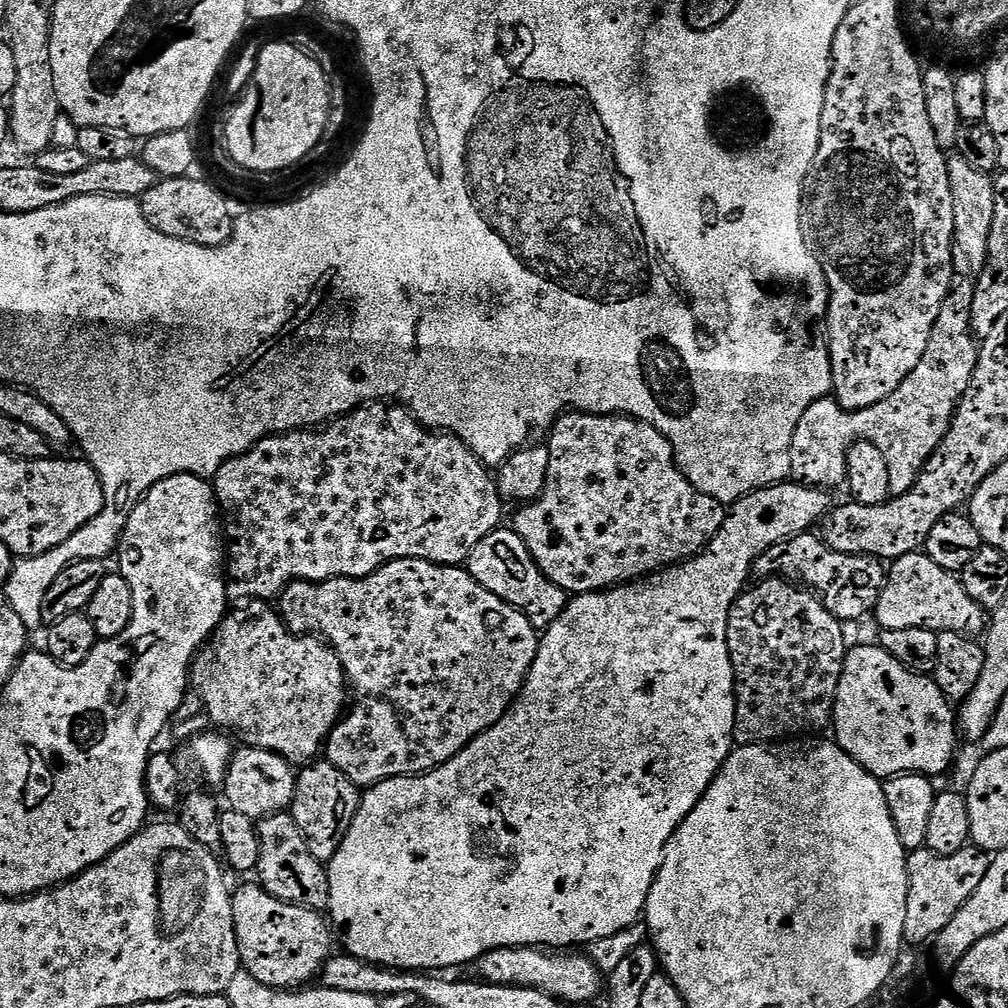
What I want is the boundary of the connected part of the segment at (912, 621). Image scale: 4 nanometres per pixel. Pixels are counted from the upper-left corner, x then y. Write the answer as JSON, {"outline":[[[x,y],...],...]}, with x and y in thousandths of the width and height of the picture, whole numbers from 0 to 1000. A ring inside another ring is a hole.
{"outline":[[[916,547],[904,548],[884,557],[879,567],[879,578],[867,604],[867,612],[876,625],[924,622],[925,626],[975,628],[978,623],[978,607],[958,589],[951,570],[935,565]]]}

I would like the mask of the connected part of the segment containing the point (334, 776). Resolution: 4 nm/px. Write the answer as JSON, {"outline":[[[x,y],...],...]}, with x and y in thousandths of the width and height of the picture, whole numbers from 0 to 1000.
{"outline":[[[310,756],[297,763],[288,808],[306,832],[308,847],[312,847],[312,851],[324,855],[335,847],[335,839],[339,839],[339,831],[343,831],[347,815],[351,815],[351,808],[355,808],[358,789],[355,779],[347,776],[347,772],[330,758]]]}

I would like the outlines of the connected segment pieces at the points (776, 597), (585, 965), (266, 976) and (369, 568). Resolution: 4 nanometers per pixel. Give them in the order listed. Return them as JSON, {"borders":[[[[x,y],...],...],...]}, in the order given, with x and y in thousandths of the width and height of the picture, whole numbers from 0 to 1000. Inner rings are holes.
{"borders":[[[[758,573],[753,578],[754,580],[751,583],[743,582],[735,587],[726,598],[722,624],[720,625],[722,648],[724,649],[724,657],[730,674],[730,725],[735,731],[738,729],[738,732],[746,736],[770,736],[775,732],[790,732],[798,728],[794,726],[813,726],[817,721],[820,723],[825,716],[825,701],[829,695],[831,677],[835,673],[835,665],[837,664],[839,650],[839,638],[837,639],[838,620],[830,615],[827,609],[823,609],[823,605],[819,605],[819,601],[813,593],[797,582],[777,573]]],[[[532,938],[523,940],[491,940],[471,953],[471,967],[484,976],[509,976],[519,980],[538,982],[551,992],[560,992],[565,998],[583,996],[597,984],[597,964],[583,948],[549,946]]],[[[257,876],[242,877],[230,885],[230,906],[241,963],[264,978],[279,982],[301,981],[316,969],[321,955],[330,947],[330,922],[314,902],[280,895]]],[[[366,399],[352,406],[348,411],[342,411],[322,420],[320,424],[313,427],[318,429],[287,427],[277,431],[267,431],[238,452],[228,454],[215,466],[212,483],[214,499],[220,509],[220,528],[224,533],[224,578],[227,596],[273,596],[282,586],[282,582],[291,575],[315,576],[333,575],[336,571],[366,571],[369,567],[374,567],[380,560],[392,556],[426,556],[432,560],[456,562],[463,557],[470,542],[474,542],[474,538],[482,534],[482,530],[497,523],[499,516],[496,515],[500,512],[502,500],[496,491],[496,485],[492,482],[489,469],[484,469],[487,467],[454,434],[421,424],[412,412],[400,403],[402,404],[397,399]]]]}

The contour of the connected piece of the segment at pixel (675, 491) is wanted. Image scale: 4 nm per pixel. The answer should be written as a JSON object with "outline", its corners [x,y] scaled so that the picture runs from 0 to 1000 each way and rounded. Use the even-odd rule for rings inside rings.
{"outline":[[[563,407],[553,416],[546,426],[548,437],[543,438],[546,446],[546,466],[544,476],[540,479],[540,489],[533,496],[527,497],[523,502],[516,502],[512,513],[506,517],[507,523],[522,538],[526,550],[533,562],[540,566],[540,571],[546,577],[550,577],[559,587],[574,589],[577,587],[598,587],[624,577],[634,576],[640,571],[654,567],[657,563],[675,559],[676,556],[685,556],[694,551],[698,541],[712,530],[720,511],[719,501],[714,500],[701,488],[693,488],[691,484],[679,473],[671,453],[667,446],[667,440],[649,423],[645,423],[636,417],[630,417],[627,413],[608,411],[597,413],[590,409],[576,409]]]}

